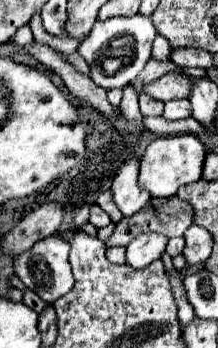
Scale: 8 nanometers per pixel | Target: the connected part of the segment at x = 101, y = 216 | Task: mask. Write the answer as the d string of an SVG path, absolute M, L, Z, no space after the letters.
M94 204L94 206L90 208L90 224L94 224L96 228L102 228L102 226L108 226L108 224L110 224L108 214L106 214L98 204Z

